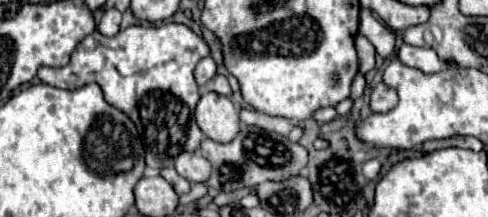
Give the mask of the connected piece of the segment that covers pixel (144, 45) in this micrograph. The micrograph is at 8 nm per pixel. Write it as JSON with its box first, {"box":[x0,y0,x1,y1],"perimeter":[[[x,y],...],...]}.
{"box":[39,22,209,170],"perimeter":[[[167,22],[161,26],[129,26],[125,30],[119,30],[117,36],[107,38],[103,34],[99,34],[97,30],[93,34],[89,34],[73,52],[71,62],[63,68],[39,68],[39,78],[43,84],[55,86],[55,88],[63,88],[63,90],[75,90],[81,88],[85,84],[99,84],[103,90],[105,100],[119,108],[121,112],[125,112],[135,126],[139,128],[139,132],[145,138],[145,146],[147,146],[147,154],[145,154],[145,162],[149,168],[157,168],[161,170],[163,166],[173,166],[175,158],[183,152],[193,152],[199,142],[201,142],[201,130],[195,128],[193,124],[193,114],[195,114],[195,106],[199,102],[199,88],[195,82],[195,66],[201,58],[205,58],[209,54],[209,46],[205,44],[203,38],[199,38],[191,28],[187,28],[185,24],[175,24],[175,22]]]}

